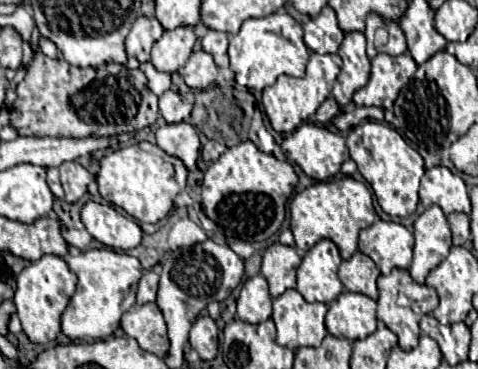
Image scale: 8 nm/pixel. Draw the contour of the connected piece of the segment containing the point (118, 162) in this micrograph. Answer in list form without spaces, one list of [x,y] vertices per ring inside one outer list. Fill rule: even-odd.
[[[147,141],[105,155],[101,159],[101,169],[97,175],[101,197],[111,205],[121,207],[141,223],[157,223],[167,217],[173,207],[173,199],[185,189],[185,183],[187,167],[183,161]]]

